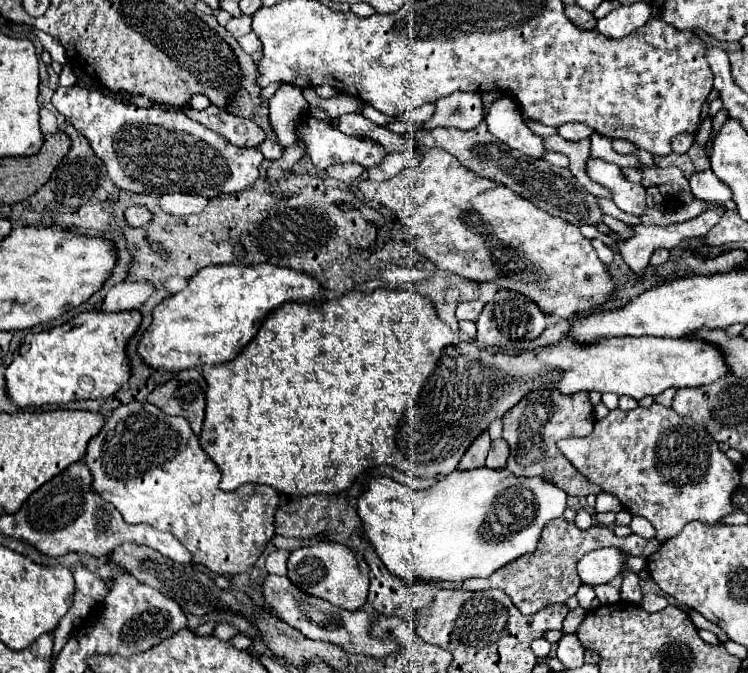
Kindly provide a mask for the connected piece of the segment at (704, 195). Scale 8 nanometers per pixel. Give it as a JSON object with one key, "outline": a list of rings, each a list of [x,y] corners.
{"outline":[[[711,170],[695,172],[689,180],[689,186],[693,196],[699,200],[713,202],[713,204],[723,204],[731,200],[731,188],[723,186],[723,182],[719,182],[719,178]]]}

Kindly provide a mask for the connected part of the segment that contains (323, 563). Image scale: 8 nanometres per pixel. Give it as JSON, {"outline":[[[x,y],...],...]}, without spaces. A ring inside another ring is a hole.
{"outline":[[[317,542],[315,546],[293,550],[287,560],[287,576],[303,592],[319,596],[345,610],[359,610],[367,602],[369,566],[355,554],[355,550],[345,548],[339,542]]]}

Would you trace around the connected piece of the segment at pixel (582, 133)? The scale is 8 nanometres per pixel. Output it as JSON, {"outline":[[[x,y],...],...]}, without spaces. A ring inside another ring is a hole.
{"outline":[[[567,122],[563,126],[557,128],[557,134],[563,136],[565,140],[581,140],[581,138],[587,138],[593,134],[591,128],[583,126],[583,124],[575,124],[575,122]]]}

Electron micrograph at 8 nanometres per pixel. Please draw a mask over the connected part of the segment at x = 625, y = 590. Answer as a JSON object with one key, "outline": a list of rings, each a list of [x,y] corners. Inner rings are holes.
{"outline":[[[623,566],[623,588],[621,588],[621,600],[631,602],[631,604],[641,604],[643,592],[639,586],[639,576],[633,572],[627,572]]]}

